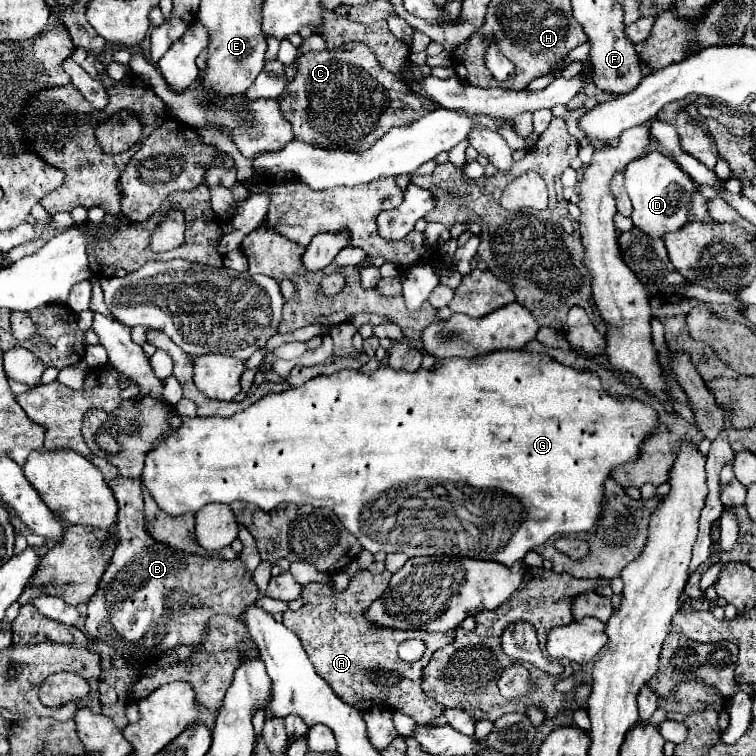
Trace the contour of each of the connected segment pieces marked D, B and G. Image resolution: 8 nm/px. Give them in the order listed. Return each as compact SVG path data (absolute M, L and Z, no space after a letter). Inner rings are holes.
M649 152L625 168L625 188L633 202L633 224L651 236L665 236L687 224L687 212L697 192L693 180L665 154Z
M117 476L109 482L109 488L115 494L115 500L119 504L117 512L117 532L119 532L119 544L113 552L111 564L107 566L99 590L89 600L85 630L87 636L97 642L101 656L101 676L99 676L99 694L101 694L101 706L103 714L109 716L117 728L125 728L129 724L125 716L125 708L131 702L135 680L143 674L143 668L147 668L153 660L163 656L165 652L175 650L177 646L199 646L207 638L207 622L215 614L229 614L229 616L241 616L247 606L251 606L257 598L257 586L249 578L253 576L255 568L259 566L261 558L255 546L255 540L251 532L239 524L239 540L243 542L243 550L237 560L221 560L221 558L203 558L203 556L185 556L183 552L175 552L173 548L167 548L159 542L155 542L143 526L143 490L139 490L139 478L125 478Z
M495 350L491 354L479 356L475 360L451 358L447 362L437 362L431 370L419 368L417 372L403 372L393 370L389 366L381 366L373 374L361 374L357 370L341 370L331 376L317 376L305 382L299 388L289 388L281 394L267 394L253 406L243 412L237 412L231 418L182 418L182 424L167 436L157 448L153 448L145 458L145 468L141 474L143 490L151 494L157 506L167 512L169 516L181 516L185 512L199 512L205 504L219 502L231 504L235 500L251 502L261 510L273 510L283 502L291 504L311 504L315 508L329 508L333 510L339 520L345 524L349 532L357 536L361 546L371 554L377 552L403 552L409 558L413 556L433 556L433 554L447 554L447 556L467 556L467 558L483 558L493 560L503 566L513 566L517 560L545 544L553 534L577 534L589 532L601 514L601 504L605 498L605 480L611 476L613 468L635 462L639 458L641 446L647 438L655 434L659 426L657 412L631 396L611 396L601 380L599 374L589 368L573 368L553 360L549 354L543 352L525 352L525 350ZM467 486L473 488L499 488L503 492L513 494L511 500L515 504L507 504L507 508L499 510L499 504L491 504L487 508L487 492L473 490L467 492Z

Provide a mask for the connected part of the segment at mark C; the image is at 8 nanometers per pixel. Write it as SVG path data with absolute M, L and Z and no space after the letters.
M343 44L341 48L325 50L325 52L305 52L299 58L295 80L291 82L291 92L279 100L283 116L293 124L293 134L297 140L307 140L307 144L315 144L319 148L335 148L335 150L351 150L363 152L375 144L381 136L385 136L393 126L407 126L419 116L435 110L435 104L409 90L409 86L395 78L393 72L383 68L377 56L365 48L365 44Z

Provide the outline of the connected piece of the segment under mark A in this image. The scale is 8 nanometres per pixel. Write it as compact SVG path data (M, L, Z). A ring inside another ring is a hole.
M359 570L357 576L351 578L349 588L339 594L329 592L327 584L311 582L303 586L303 606L295 612L287 610L283 614L283 624L299 636L317 674L327 680L331 690L341 700L359 710L383 706L411 716L417 724L427 724L431 718L439 716L445 706L439 706L435 704L435 700L425 696L425 692L421 690L421 670L437 648L453 640L453 632L437 632L435 640L431 638L433 634L417 630L391 632L389 628L371 628L371 624L363 620L363 612L387 590L389 578L391 572L371 574L369 570ZM405 638L421 638L427 646L427 654L423 654L423 658L417 662L399 660L397 646Z

